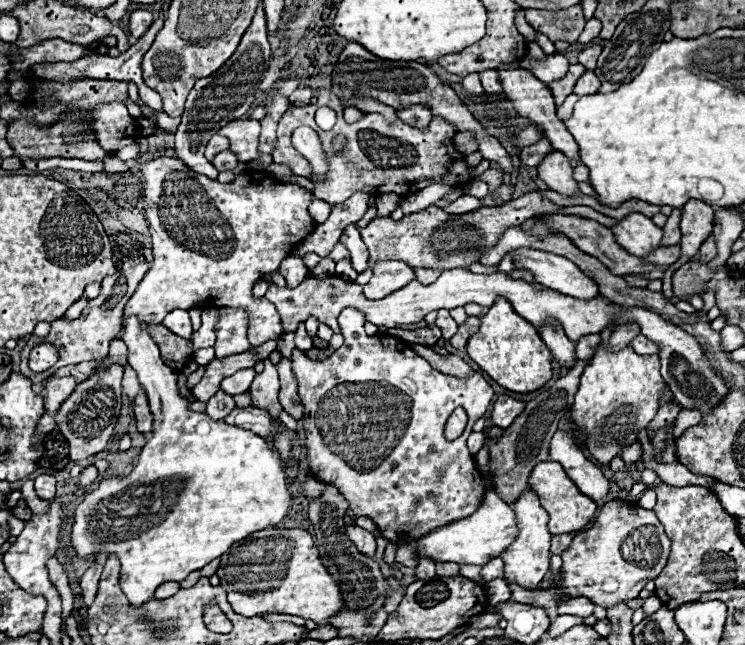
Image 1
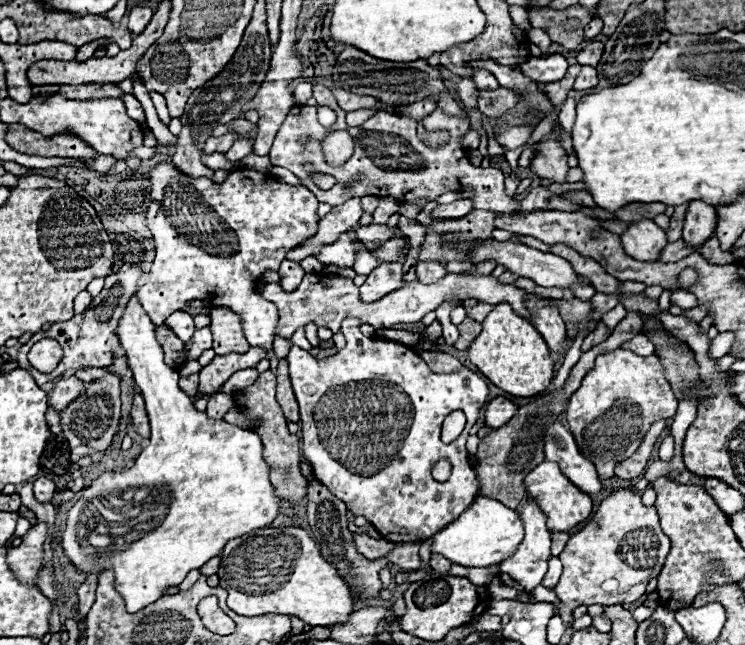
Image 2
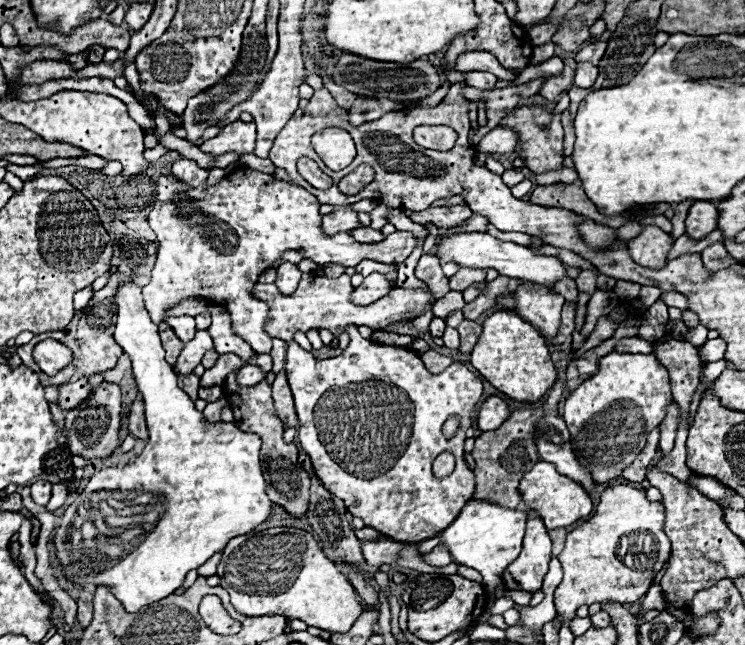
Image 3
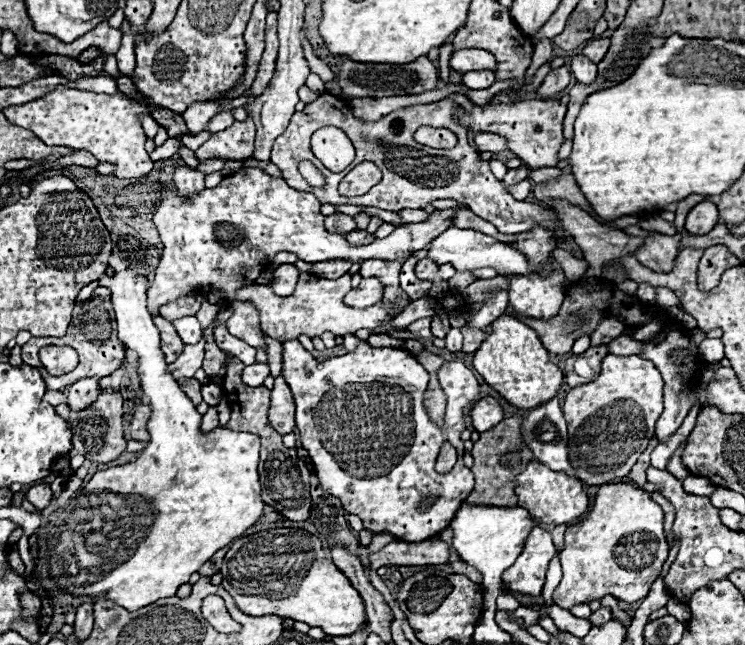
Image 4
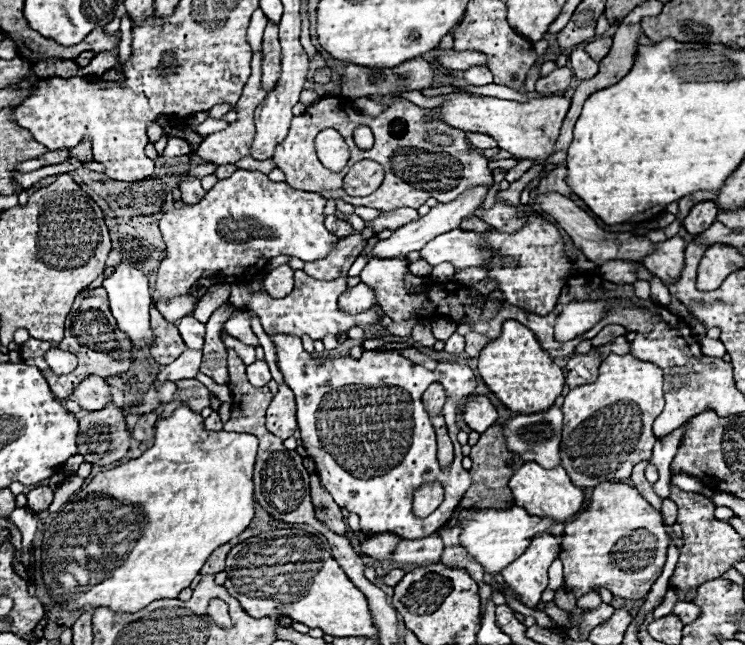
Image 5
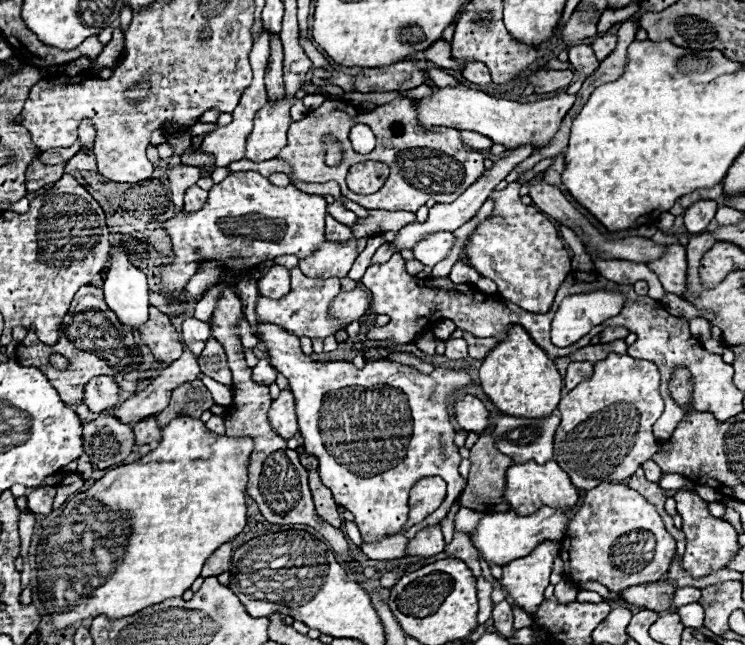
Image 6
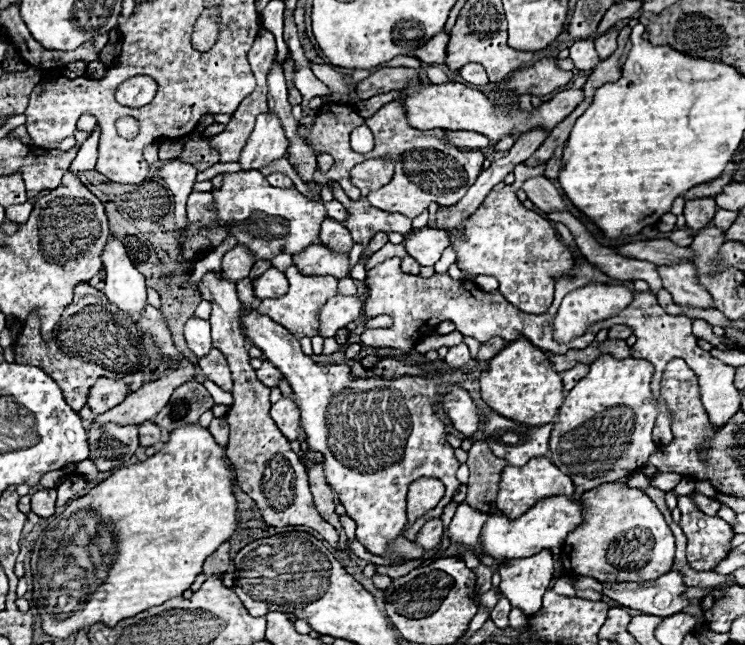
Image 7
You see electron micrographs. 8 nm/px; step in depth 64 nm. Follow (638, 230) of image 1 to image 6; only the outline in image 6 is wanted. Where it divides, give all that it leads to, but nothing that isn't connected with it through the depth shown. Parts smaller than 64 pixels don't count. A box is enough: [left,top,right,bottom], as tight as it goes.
[648,244,688,298]

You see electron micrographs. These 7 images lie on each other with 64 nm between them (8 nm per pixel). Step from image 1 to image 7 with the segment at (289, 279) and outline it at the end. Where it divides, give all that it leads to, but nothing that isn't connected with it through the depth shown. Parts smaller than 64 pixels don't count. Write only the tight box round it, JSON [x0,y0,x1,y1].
[254,268,288,300]

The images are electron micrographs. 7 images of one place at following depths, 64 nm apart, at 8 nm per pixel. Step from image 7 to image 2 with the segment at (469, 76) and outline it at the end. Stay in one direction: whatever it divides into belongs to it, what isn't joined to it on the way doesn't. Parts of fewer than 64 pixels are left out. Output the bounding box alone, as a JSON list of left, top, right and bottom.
[472,70,500,90]

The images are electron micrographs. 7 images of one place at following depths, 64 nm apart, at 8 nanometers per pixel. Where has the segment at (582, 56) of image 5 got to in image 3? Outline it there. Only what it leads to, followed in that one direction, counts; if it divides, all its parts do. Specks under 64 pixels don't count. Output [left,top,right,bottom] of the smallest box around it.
[574,62,598,88]

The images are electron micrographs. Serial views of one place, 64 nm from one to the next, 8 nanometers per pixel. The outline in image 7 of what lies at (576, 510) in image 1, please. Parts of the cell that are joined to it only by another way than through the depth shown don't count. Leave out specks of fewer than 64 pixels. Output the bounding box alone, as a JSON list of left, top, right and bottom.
[496,458,574,518]

